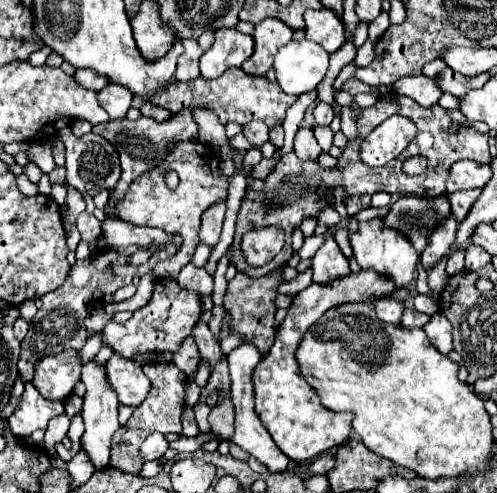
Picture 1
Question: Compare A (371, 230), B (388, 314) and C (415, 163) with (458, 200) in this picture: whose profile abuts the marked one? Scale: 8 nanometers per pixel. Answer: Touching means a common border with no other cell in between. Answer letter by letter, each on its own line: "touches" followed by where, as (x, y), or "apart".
A: apart
B: apart
C: apart

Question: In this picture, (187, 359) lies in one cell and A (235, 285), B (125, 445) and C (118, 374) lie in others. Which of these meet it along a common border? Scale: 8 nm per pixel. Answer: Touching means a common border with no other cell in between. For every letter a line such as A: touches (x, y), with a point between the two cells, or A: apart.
A: apart
B: touches (180, 369)
C: apart

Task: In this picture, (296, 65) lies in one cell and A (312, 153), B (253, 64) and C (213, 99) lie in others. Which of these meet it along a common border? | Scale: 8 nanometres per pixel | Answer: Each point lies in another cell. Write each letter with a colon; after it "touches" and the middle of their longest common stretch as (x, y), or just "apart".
A: apart
B: touches (277, 50)
C: touches (284, 91)

